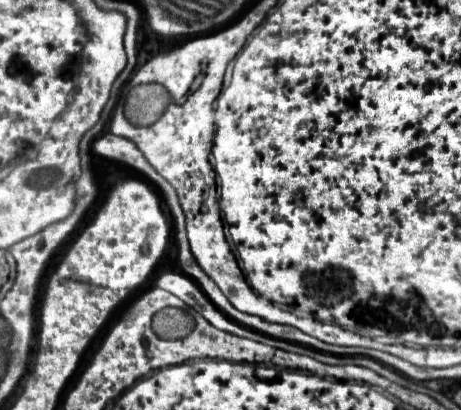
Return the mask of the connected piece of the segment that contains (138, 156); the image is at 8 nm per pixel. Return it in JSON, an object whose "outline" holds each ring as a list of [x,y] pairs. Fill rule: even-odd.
{"outline":[[[110,132],[96,138],[94,144],[92,144],[92,150],[102,158],[126,164],[126,166],[134,168],[136,172],[140,170],[140,166],[150,166],[148,160],[144,158],[144,154],[138,150],[138,146],[134,142],[130,142],[122,136],[110,134]]]}

